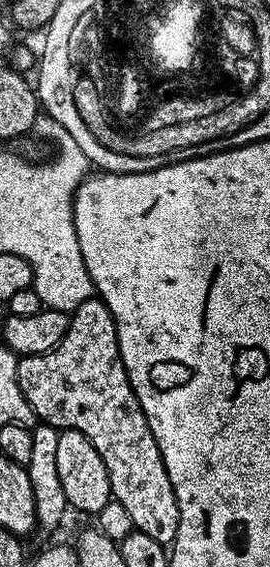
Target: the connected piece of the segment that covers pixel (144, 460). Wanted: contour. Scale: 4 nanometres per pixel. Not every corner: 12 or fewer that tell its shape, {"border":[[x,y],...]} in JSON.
{"border":[[76,305],[18,359],[38,421],[79,430],[134,529],[172,545],[179,506],[119,354]]}

